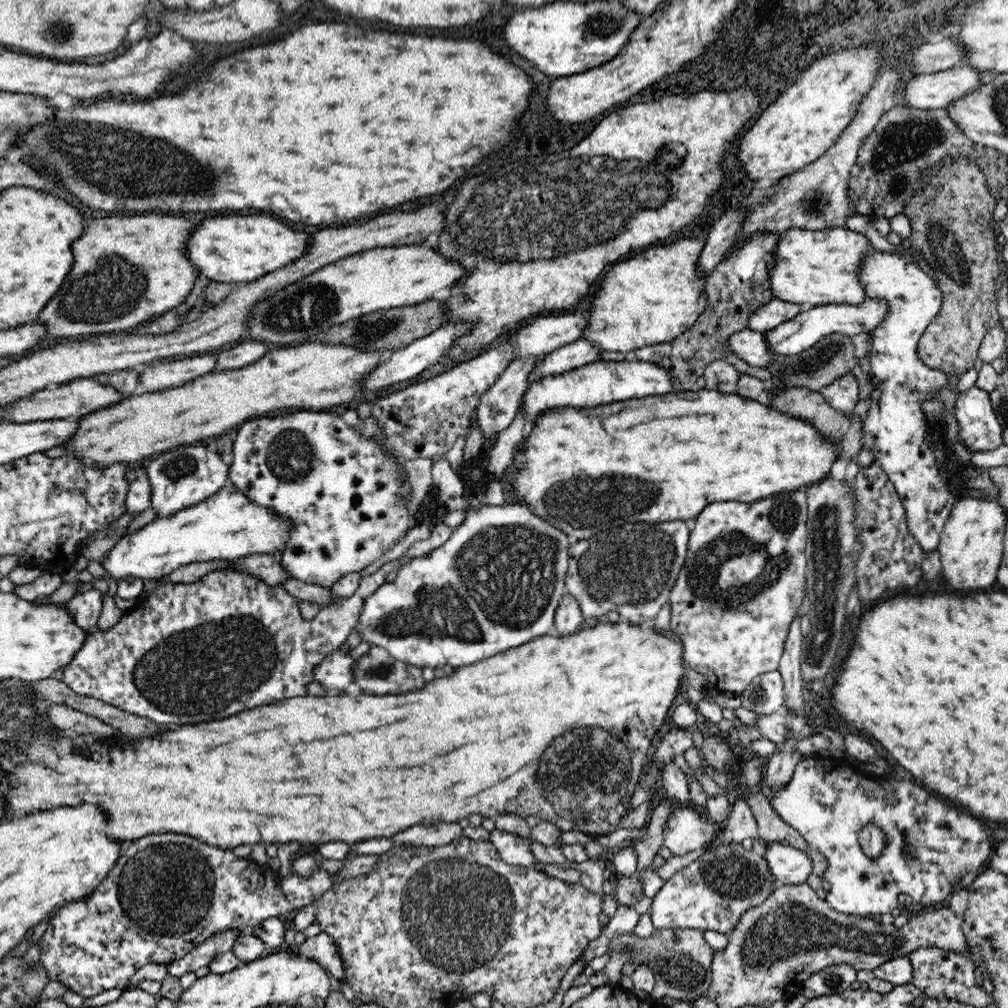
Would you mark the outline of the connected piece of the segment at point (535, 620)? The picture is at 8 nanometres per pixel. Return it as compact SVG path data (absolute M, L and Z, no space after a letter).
M514 502L501 506L482 505L479 509L470 509L462 523L453 528L452 536L448 538L448 542L444 542L440 548L435 548L432 552L411 559L401 566L396 574L380 588L376 588L376 592L372 592L370 596L364 598L364 604L362 604L362 610L358 616L358 624L354 628L359 629L362 641L370 641L373 645L385 648L396 660L420 668L428 666L428 668L434 669L443 667L445 664L460 668L486 658L489 659L491 656L522 646L522 644L550 632L550 628L554 626L556 608L558 608L558 604L564 596L564 590L566 590L564 580L566 580L566 572L568 572L571 543L564 531L548 523L542 517L534 515L526 503Z

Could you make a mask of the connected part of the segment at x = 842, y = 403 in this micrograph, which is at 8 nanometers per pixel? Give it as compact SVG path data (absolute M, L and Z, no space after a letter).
M851 372L837 378L832 384L823 386L819 391L828 404L840 414L853 414L852 410L860 400L858 380Z

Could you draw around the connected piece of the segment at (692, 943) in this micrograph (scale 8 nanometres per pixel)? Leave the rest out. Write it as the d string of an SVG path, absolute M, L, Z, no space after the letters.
M691 928L654 930L651 936L642 938L634 933L621 933L613 938L608 945L607 954L610 959L605 965L609 984L617 984L620 980L620 970L624 962L630 962L637 967L647 964L655 976L655 987L650 993L654 1000L663 997L678 998L691 1003L704 996L712 982L712 966L715 950L704 939L704 931Z

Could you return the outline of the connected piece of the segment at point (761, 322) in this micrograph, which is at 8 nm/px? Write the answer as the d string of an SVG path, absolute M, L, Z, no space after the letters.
M775 298L748 316L747 329L756 332L768 332L776 326L796 318L806 308L801 304L789 303Z

